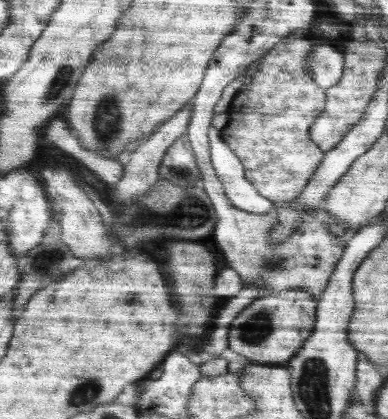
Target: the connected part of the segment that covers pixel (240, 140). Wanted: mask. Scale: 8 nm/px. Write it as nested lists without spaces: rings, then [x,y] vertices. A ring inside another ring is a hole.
[[[309,36],[281,42],[269,50],[252,82],[234,96],[227,109],[228,125],[221,130],[222,139],[242,162],[246,179],[260,195],[275,203],[298,198],[324,158],[308,135],[310,125],[326,107],[326,89],[318,87],[306,66],[314,45],[314,37]]]

